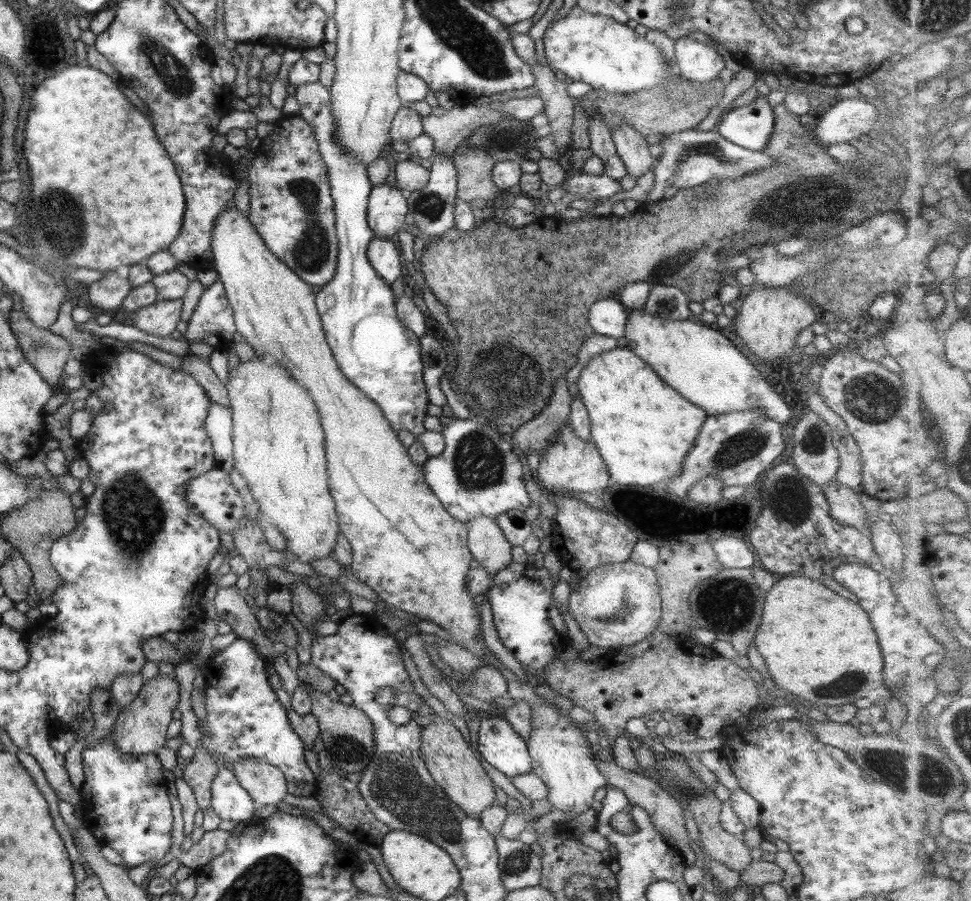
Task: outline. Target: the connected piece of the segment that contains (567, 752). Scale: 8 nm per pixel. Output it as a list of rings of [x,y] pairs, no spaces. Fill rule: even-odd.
[[[542,698],[540,704],[536,704],[531,708],[531,732],[526,743],[526,747],[531,757],[531,771],[541,779],[541,782],[546,786],[546,799],[555,810],[561,810],[565,814],[575,814],[575,812],[585,812],[591,808],[593,804],[593,794],[595,791],[602,790],[607,784],[606,778],[595,768],[592,761],[593,755],[588,747],[588,741],[584,737],[585,732],[581,732],[571,726],[568,721],[568,713],[561,717],[556,711],[554,705]]]

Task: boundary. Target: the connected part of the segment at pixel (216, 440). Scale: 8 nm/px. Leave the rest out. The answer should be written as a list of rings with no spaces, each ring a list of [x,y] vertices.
[[[210,403],[204,429],[211,439],[212,453],[217,462],[215,466],[229,473],[231,467],[234,466],[231,407]]]

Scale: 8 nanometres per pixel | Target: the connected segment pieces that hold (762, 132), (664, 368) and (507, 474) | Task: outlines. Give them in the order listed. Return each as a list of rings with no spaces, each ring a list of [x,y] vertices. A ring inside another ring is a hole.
[[[757,95],[753,101],[741,108],[724,112],[717,126],[718,134],[731,144],[761,152],[773,131],[774,114],[765,101],[765,95]]]
[[[642,308],[628,312],[624,338],[628,342],[626,347],[635,353],[651,370],[667,385],[679,394],[687,403],[700,408],[706,416],[719,416],[728,412],[745,412],[759,409],[763,416],[775,422],[785,422],[789,418],[789,408],[785,402],[771,390],[757,368],[749,363],[747,357],[737,349],[719,331],[706,327],[699,321],[663,320],[647,314]]]
[[[439,415],[438,420],[444,442],[443,450],[434,457],[422,464],[422,473],[425,484],[429,490],[438,498],[445,512],[459,520],[467,523],[476,516],[487,516],[491,520],[498,514],[509,512],[510,510],[520,510],[524,512],[529,506],[529,499],[523,485],[524,478],[527,476],[524,461],[512,452],[511,443],[503,439],[500,434],[491,428],[488,423],[467,418],[458,419]]]

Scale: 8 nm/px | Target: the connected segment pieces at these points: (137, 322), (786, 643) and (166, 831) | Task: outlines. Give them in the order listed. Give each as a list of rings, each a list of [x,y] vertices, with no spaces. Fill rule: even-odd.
[[[181,298],[179,300],[158,299],[153,304],[135,309],[131,324],[151,337],[169,337],[179,322]]]
[[[798,575],[778,577],[773,588],[764,596],[761,626],[755,632],[755,648],[776,688],[796,695],[798,699],[824,709],[827,706],[852,704],[858,698],[873,696],[883,688],[883,658],[877,636],[867,620],[867,614],[853,602],[827,590],[819,580]]]
[[[108,735],[93,746],[84,746],[80,753],[83,782],[77,790],[80,795],[80,818],[82,827],[91,833],[96,842],[102,846],[113,848],[125,868],[135,868],[152,860],[158,862],[169,848],[171,832],[171,807],[167,797],[168,780],[163,777],[162,766],[155,752],[145,754],[129,754],[120,751]]]

